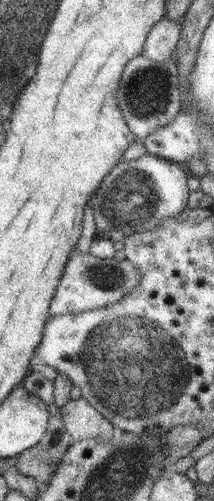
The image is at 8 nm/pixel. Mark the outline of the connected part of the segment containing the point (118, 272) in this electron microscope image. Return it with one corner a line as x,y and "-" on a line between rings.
78,250
68,253
63,275
58,282
54,296
48,305
50,317
65,314
78,314
80,311
94,311
118,302
120,298
128,296
139,282
137,269
126,258
118,261
115,258
100,259
89,252
80,254

